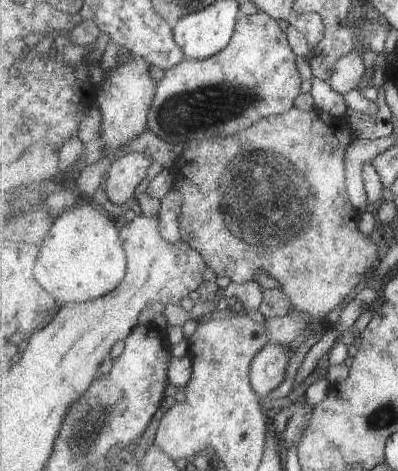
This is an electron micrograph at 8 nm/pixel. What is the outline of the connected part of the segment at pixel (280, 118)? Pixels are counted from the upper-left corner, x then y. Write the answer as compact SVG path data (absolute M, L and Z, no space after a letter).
M293 107L283 114L262 118L249 130L233 134L229 138L225 136L211 137L202 141L184 143L184 150L173 164L175 165L173 172L177 172L177 183L173 187L181 190L184 198L180 222L181 238L188 241L194 249L199 250L206 258L208 266L219 277L227 276L231 282L246 283L259 279L259 273L265 272L281 284L282 289L288 293L293 306L307 312L315 319L325 320L326 314L329 314L333 308L337 308L339 304L345 302L361 288L365 279L372 272L373 262L379 256L377 244L359 228L358 217L360 212L353 206L348 191L345 157L352 146L352 142L357 138L358 136L349 121L342 116L334 117L318 108L312 111L304 111Z

